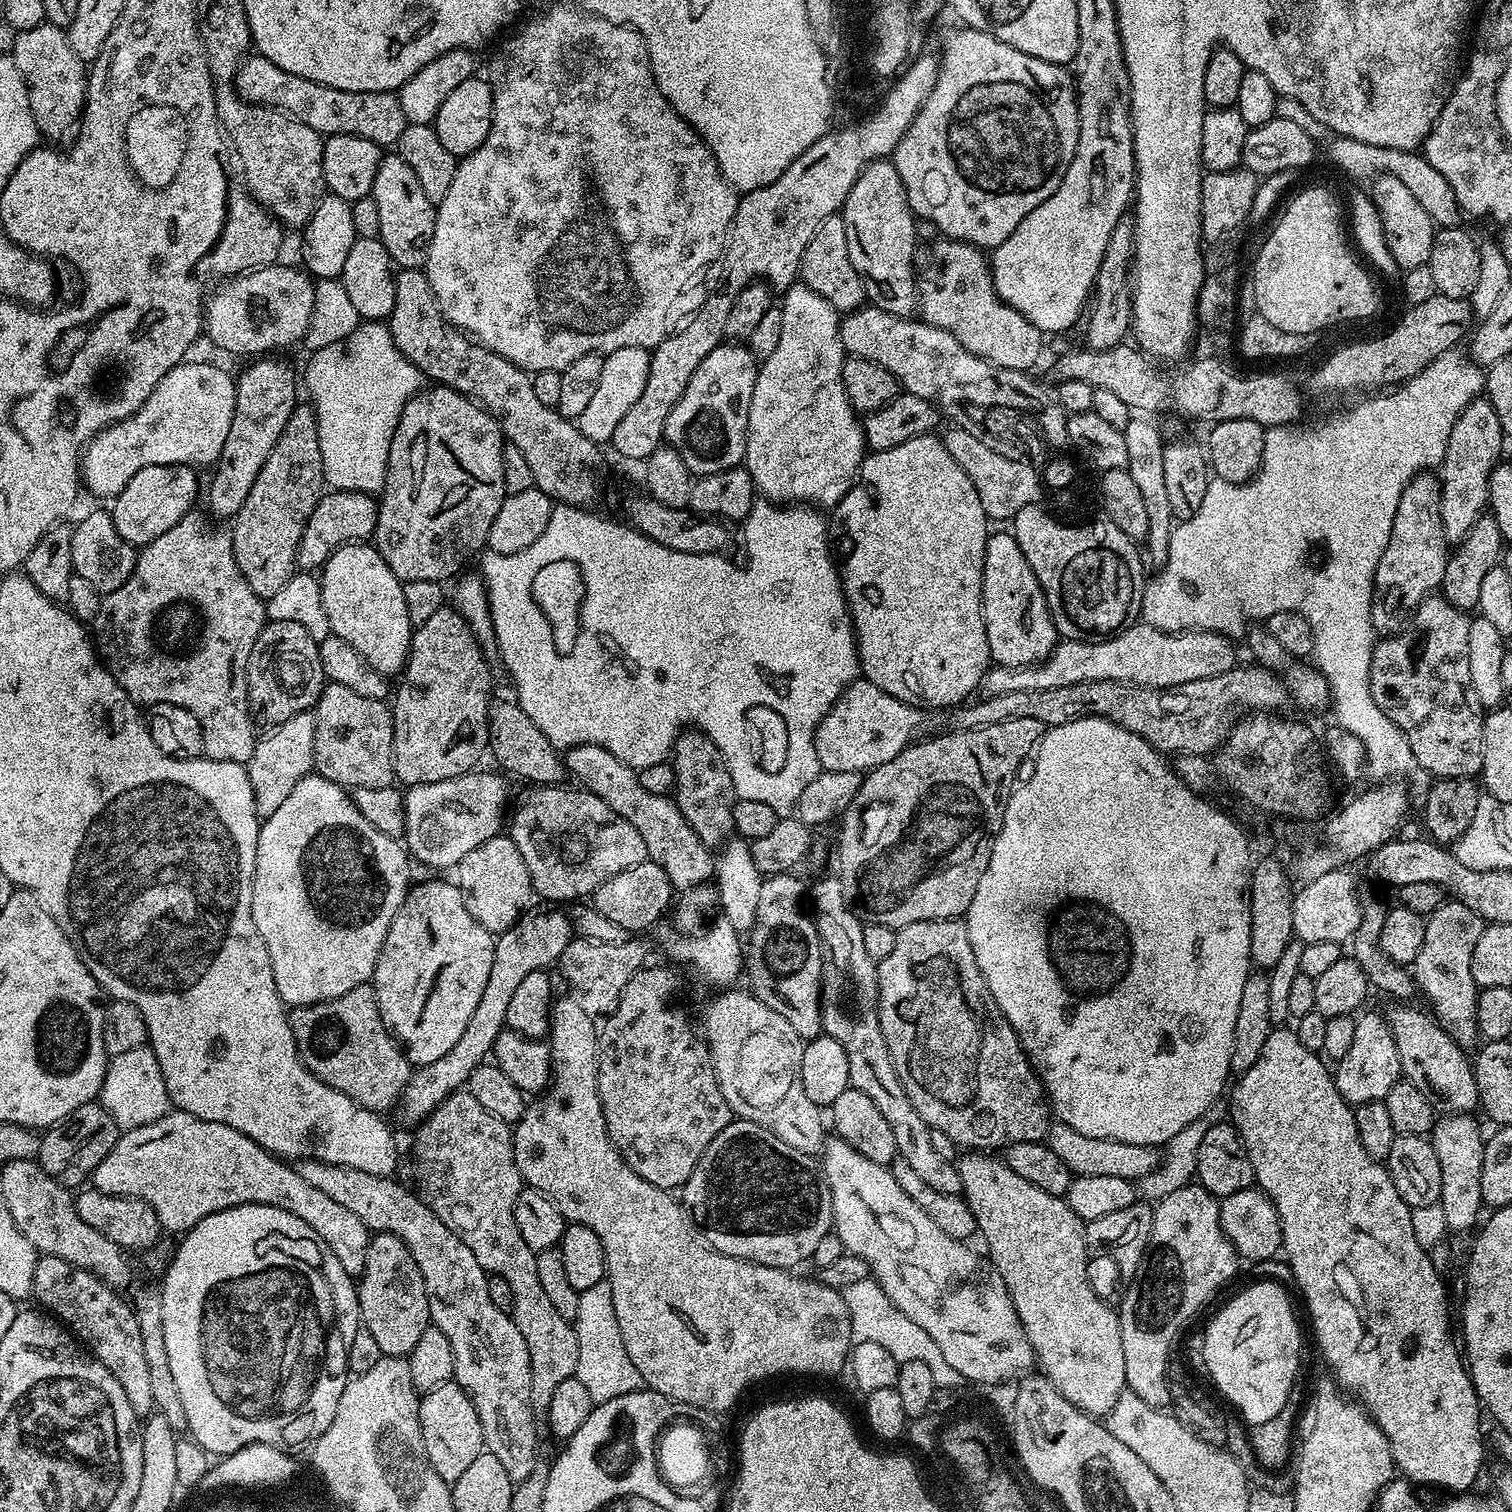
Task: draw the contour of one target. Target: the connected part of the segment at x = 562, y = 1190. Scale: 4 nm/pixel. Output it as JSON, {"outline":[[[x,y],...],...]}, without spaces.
{"outline":[[[564,1028],[560,1032],[560,1040],[551,1041],[552,1071],[554,1073],[546,1091],[537,1095],[536,1100],[525,1107],[522,1118],[517,1120],[512,1134],[514,1158],[520,1171],[520,1179],[529,1188],[537,1188],[556,1201],[565,1221],[574,1224],[585,1224],[602,1238],[602,1250],[608,1267],[606,1279],[614,1294],[614,1314],[618,1314],[618,1330],[622,1330],[622,1342],[626,1342],[626,1354],[630,1354],[630,1362],[638,1366],[641,1381],[651,1391],[669,1396],[677,1405],[693,1404],[702,1406],[702,1410],[710,1410],[724,1414],[727,1408],[736,1404],[736,1399],[747,1390],[751,1384],[759,1380],[768,1380],[771,1376],[832,1376],[835,1372],[844,1372],[849,1363],[849,1353],[852,1350],[852,1331],[850,1330],[850,1314],[844,1301],[841,1289],[831,1288],[820,1283],[819,1279],[807,1280],[804,1276],[795,1276],[795,1271],[774,1266],[762,1266],[749,1260],[739,1260],[733,1256],[722,1254],[704,1239],[696,1221],[692,1219],[687,1208],[679,1199],[676,1200],[671,1191],[650,1186],[646,1178],[634,1174],[634,1170],[622,1158],[620,1151],[614,1146],[610,1134],[606,1130],[606,1118],[602,1114],[600,1095],[598,1094],[598,1066],[596,1060],[600,1057],[598,1036],[595,1031],[580,1037],[576,1028]]]}

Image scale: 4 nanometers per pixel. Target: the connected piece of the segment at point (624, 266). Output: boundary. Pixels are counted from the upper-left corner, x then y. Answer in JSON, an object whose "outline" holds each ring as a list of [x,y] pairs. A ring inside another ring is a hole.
{"outline":[[[556,4],[553,8],[546,9],[541,16],[536,16],[533,20],[526,21],[497,50],[496,57],[493,58],[492,65],[489,66],[486,76],[491,83],[492,93],[494,94],[494,118],[490,126],[490,134],[486,134],[486,142],[482,142],[482,146],[478,146],[478,150],[474,150],[457,163],[454,170],[454,182],[450,182],[450,190],[446,194],[446,198],[442,198],[442,202],[436,205],[434,238],[430,238],[430,254],[422,269],[430,282],[436,301],[440,303],[440,309],[443,310],[444,317],[455,328],[475,338],[485,348],[490,349],[491,352],[496,352],[499,356],[506,358],[510,363],[519,366],[519,368],[523,368],[529,374],[537,372],[561,373],[566,366],[570,366],[570,362],[574,362],[574,358],[582,358],[582,354],[590,354],[591,352],[607,354],[623,348],[647,348],[649,350],[657,348],[667,336],[672,335],[678,328],[675,323],[676,317],[672,314],[672,305],[676,295],[692,284],[699,277],[696,275],[707,264],[712,264],[715,260],[717,263],[723,257],[728,242],[728,233],[732,231],[732,219],[736,213],[738,193],[729,184],[726,177],[720,173],[718,162],[714,158],[712,151],[706,146],[706,142],[672,109],[670,102],[664,97],[660,87],[656,85],[644,36],[637,28],[629,28],[626,24],[615,24],[606,18],[594,16],[592,13],[583,11],[575,6],[567,8],[564,4]]]}

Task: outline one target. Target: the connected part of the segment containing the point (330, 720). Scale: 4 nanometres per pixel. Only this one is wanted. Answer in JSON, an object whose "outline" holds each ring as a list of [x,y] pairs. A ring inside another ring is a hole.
{"outline":[[[325,683],[324,690],[314,709],[314,758],[315,771],[322,778],[340,785],[345,790],[353,788],[391,788],[394,784],[392,771],[392,709],[383,700],[362,698],[347,686]]]}

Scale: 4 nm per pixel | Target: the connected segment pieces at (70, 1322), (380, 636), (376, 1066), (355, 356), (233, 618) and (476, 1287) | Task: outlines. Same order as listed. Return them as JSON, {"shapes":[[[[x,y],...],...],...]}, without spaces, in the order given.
{"shapes":[[[[40,1256],[32,1279],[32,1296],[40,1299],[45,1304],[43,1307],[57,1321],[63,1322],[77,1341],[118,1378],[118,1386],[122,1386],[136,1417],[153,1415],[156,1403],[150,1383],[150,1362],[146,1362],[146,1354],[142,1351],[136,1313],[121,1293],[94,1273],[76,1268],[62,1258]]],[[[368,542],[342,544],[319,569],[318,579],[331,635],[350,642],[381,677],[403,673],[414,625],[406,614],[403,583],[386,566],[379,550]]],[[[371,983],[354,986],[354,990],[333,1000],[293,1007],[288,1021],[302,1062],[326,1086],[346,1094],[360,1107],[381,1114],[403,1096],[414,1068],[380,1017]]],[[[379,321],[361,323],[348,337],[313,351],[310,358],[302,380],[306,382],[311,396],[309,399],[316,412],[319,449],[327,487],[342,492],[381,493],[394,430],[408,398],[423,387],[423,373],[398,350],[392,340],[392,332],[385,323]]],[[[199,510],[187,512],[174,526],[170,526],[170,530],[166,530],[166,534],[158,534],[158,538],[154,538],[154,542],[145,544],[139,549],[136,565],[130,578],[126,578],[126,582],[122,582],[122,586],[118,586],[118,590],[107,593],[101,599],[100,609],[95,620],[91,621],[90,628],[94,633],[95,651],[104,661],[105,668],[120,683],[122,690],[126,690],[126,694],[135,704],[138,706],[173,704],[174,706],[182,706],[182,710],[190,710],[190,714],[194,714],[194,718],[198,718],[198,722],[202,726],[204,756],[207,759],[247,765],[248,759],[254,754],[254,746],[258,739],[252,713],[248,710],[248,659],[250,658],[250,650],[266,623],[265,601],[261,600],[258,594],[254,594],[254,590],[250,590],[250,584],[246,582],[242,570],[238,570],[238,562],[234,558],[234,550],[232,549],[231,531],[224,529],[223,532],[222,529],[215,528],[211,524],[213,521],[203,511],[201,512]]],[[[298,1160],[295,1170],[310,1186],[318,1186],[322,1194],[334,1198],[341,1206],[346,1206],[350,1214],[354,1214],[368,1227],[369,1233],[389,1232],[398,1238],[410,1250],[414,1262],[418,1262],[418,1270],[422,1270],[422,1278],[428,1295],[428,1315],[431,1323],[446,1338],[450,1338],[450,1350],[454,1350],[455,1383],[474,1402],[478,1410],[478,1422],[482,1422],[485,1449],[506,1466],[508,1479],[519,1482],[528,1477],[536,1468],[536,1424],[532,1410],[532,1371],[530,1370],[530,1350],[526,1350],[526,1338],[522,1338],[522,1330],[513,1322],[511,1315],[496,1305],[492,1292],[488,1289],[489,1273],[474,1258],[474,1250],[430,1210],[430,1206],[420,1199],[404,1184],[399,1184],[392,1176],[375,1176],[366,1174],[366,1170],[354,1170],[341,1164],[327,1164],[321,1160]]]]}

